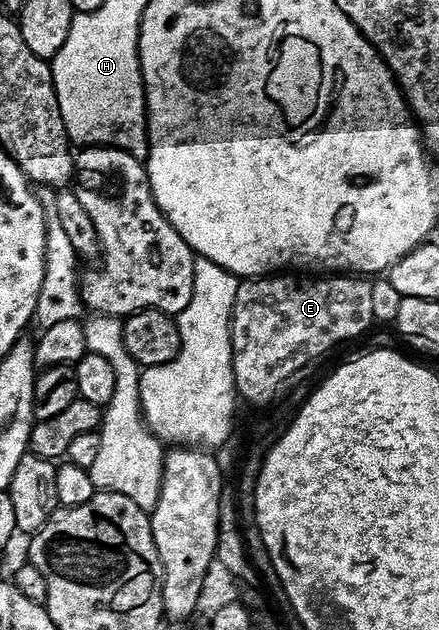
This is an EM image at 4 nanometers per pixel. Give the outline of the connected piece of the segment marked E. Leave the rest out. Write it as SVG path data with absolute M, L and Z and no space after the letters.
M277 272L272 276L262 276L259 278L246 278L238 281L235 292L235 304L233 305L233 320L229 327L231 336L231 348L233 349L233 385L242 403L250 402L253 406L265 406L277 394L277 389L292 376L296 370L301 370L312 358L317 358L320 354L328 352L332 346L337 346L340 342L345 342L348 338L357 338L369 325L374 325L375 319L371 312L371 288L372 281L365 276L350 276L341 272L336 276L298 276L293 272Z

